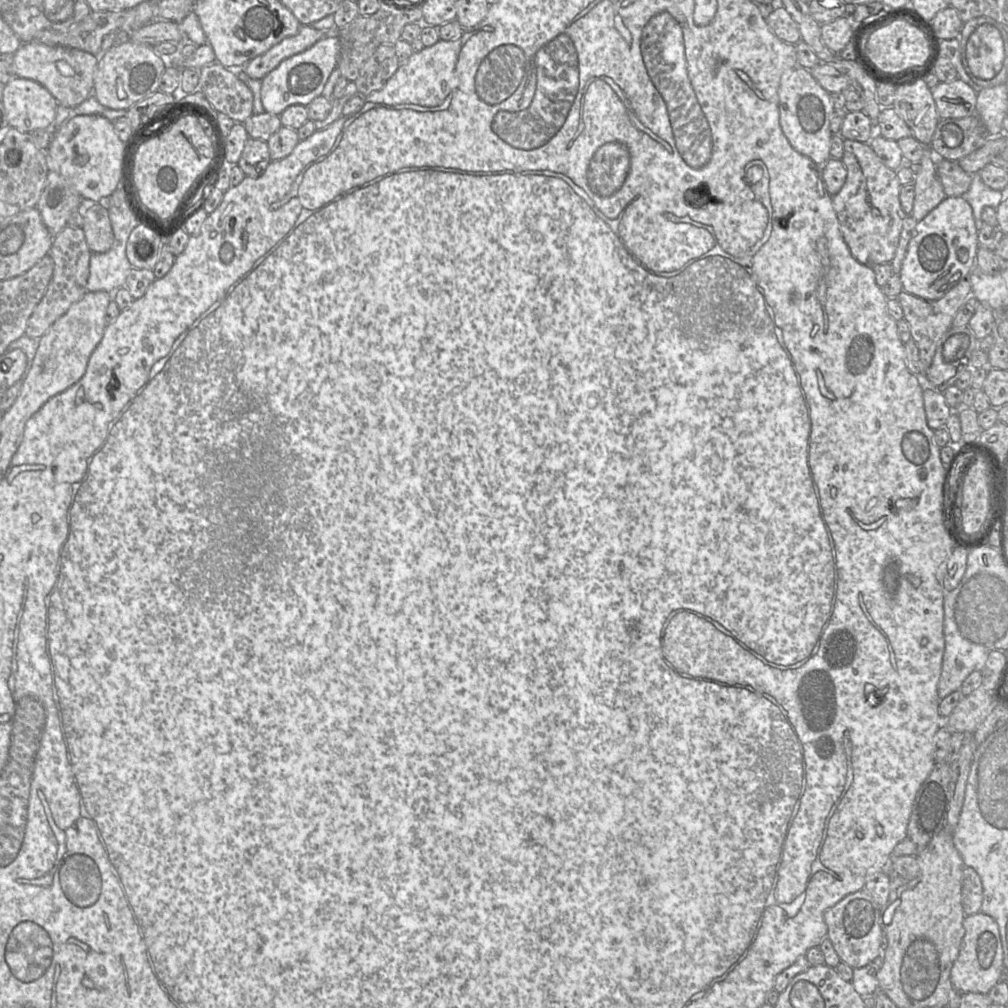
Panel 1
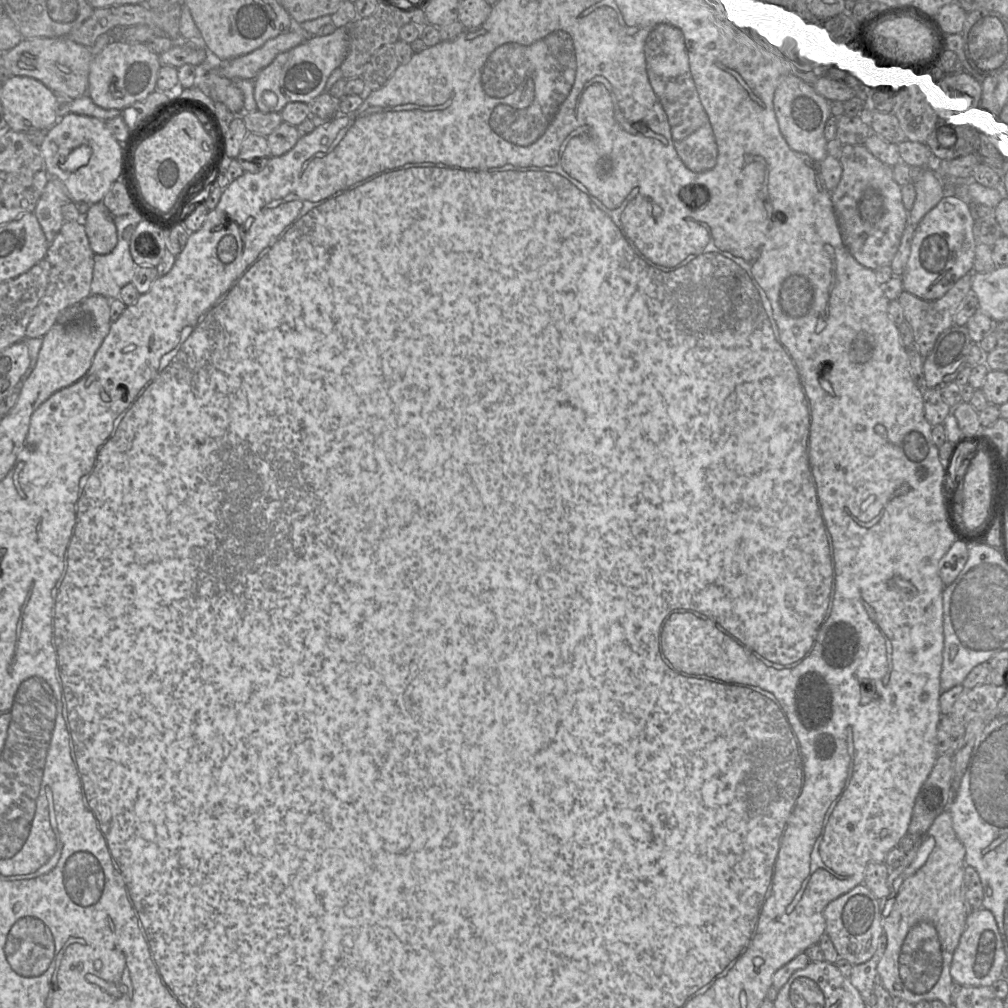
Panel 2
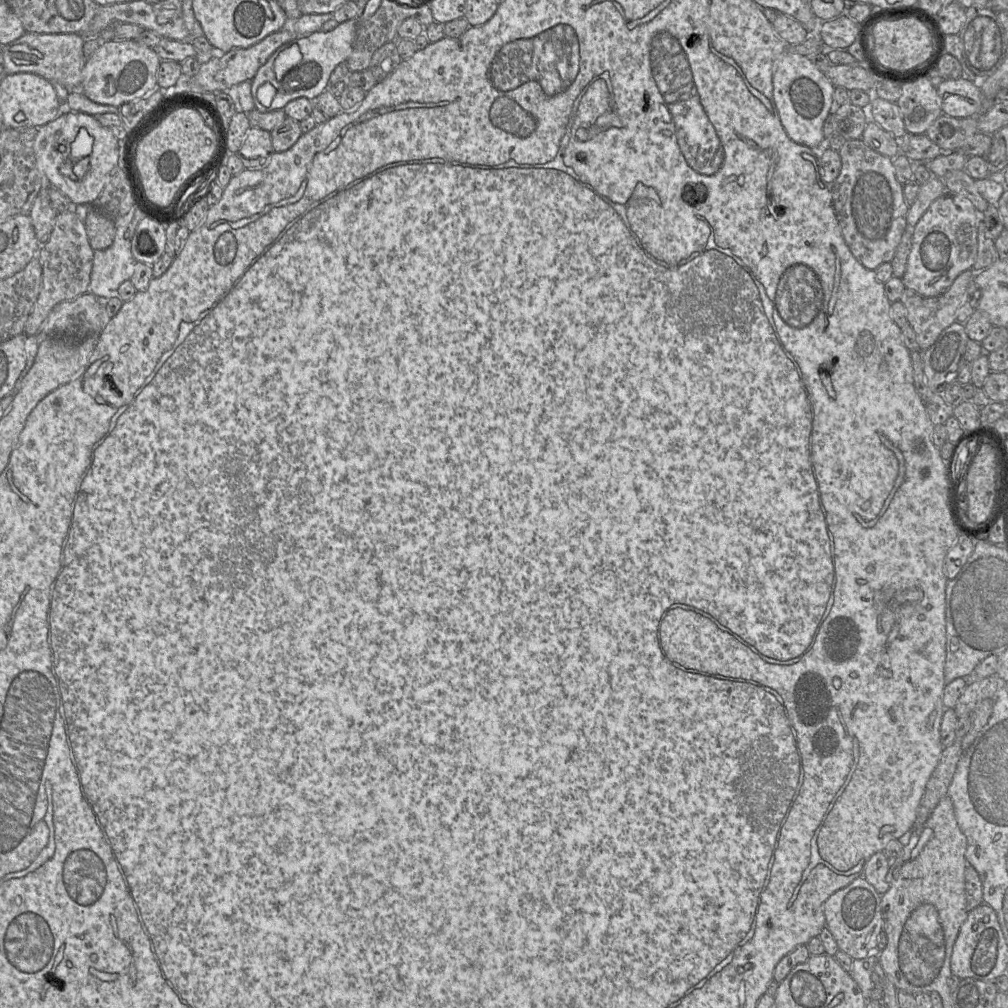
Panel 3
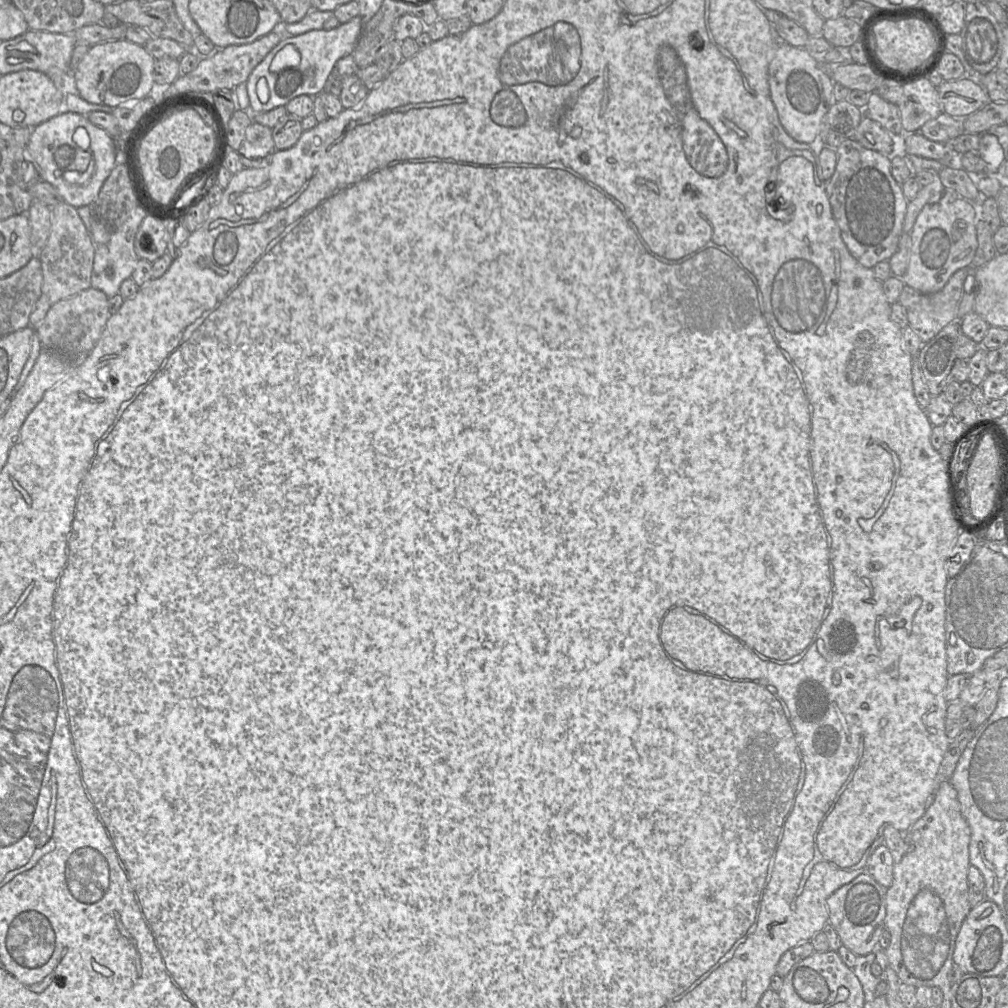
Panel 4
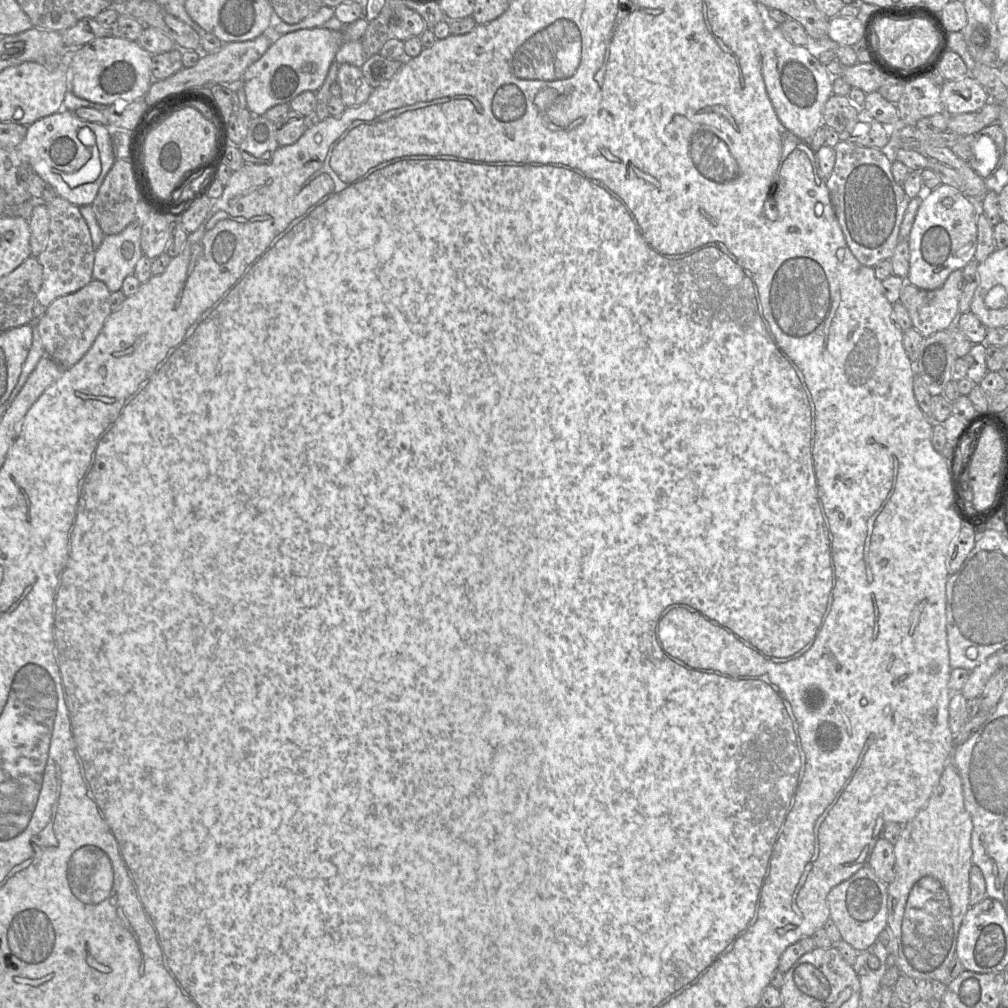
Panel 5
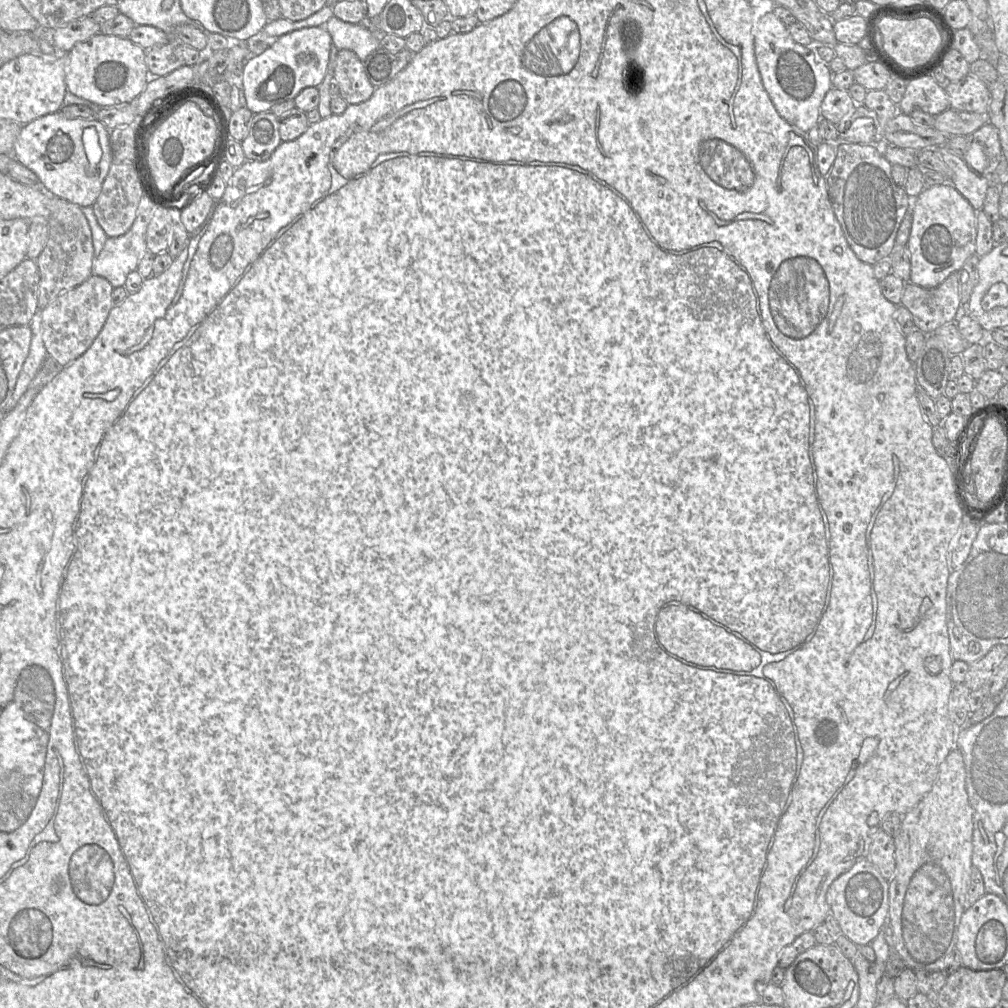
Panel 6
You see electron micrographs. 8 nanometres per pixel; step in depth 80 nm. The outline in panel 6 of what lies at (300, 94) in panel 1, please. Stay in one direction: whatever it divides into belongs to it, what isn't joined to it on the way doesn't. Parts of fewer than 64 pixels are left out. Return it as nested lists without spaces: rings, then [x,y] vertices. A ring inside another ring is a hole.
[[[306,27],[270,40],[266,50],[248,60],[243,67],[246,107],[253,114],[267,112],[283,101],[294,100],[307,87],[318,88],[326,75],[331,44],[332,38],[324,27]]]

